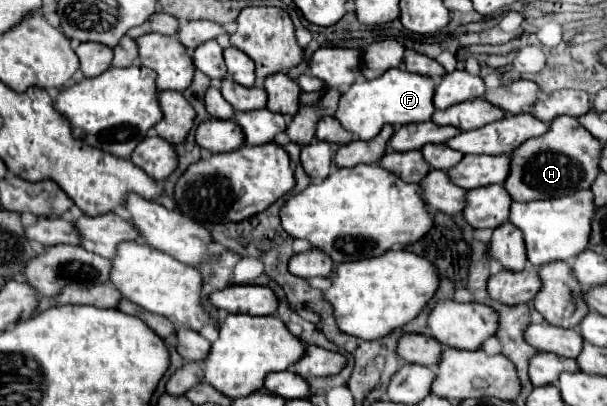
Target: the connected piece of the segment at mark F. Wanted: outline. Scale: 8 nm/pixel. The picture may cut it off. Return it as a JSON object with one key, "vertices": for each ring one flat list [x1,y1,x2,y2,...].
{"vertices":[[391,68,377,80,355,82,353,86,349,86,339,100,335,118,355,138,369,140,379,134,383,124,403,126,403,124,411,124,411,122,431,120,431,116,435,112,433,94,435,94,435,82,429,76,413,74,403,68]]}

